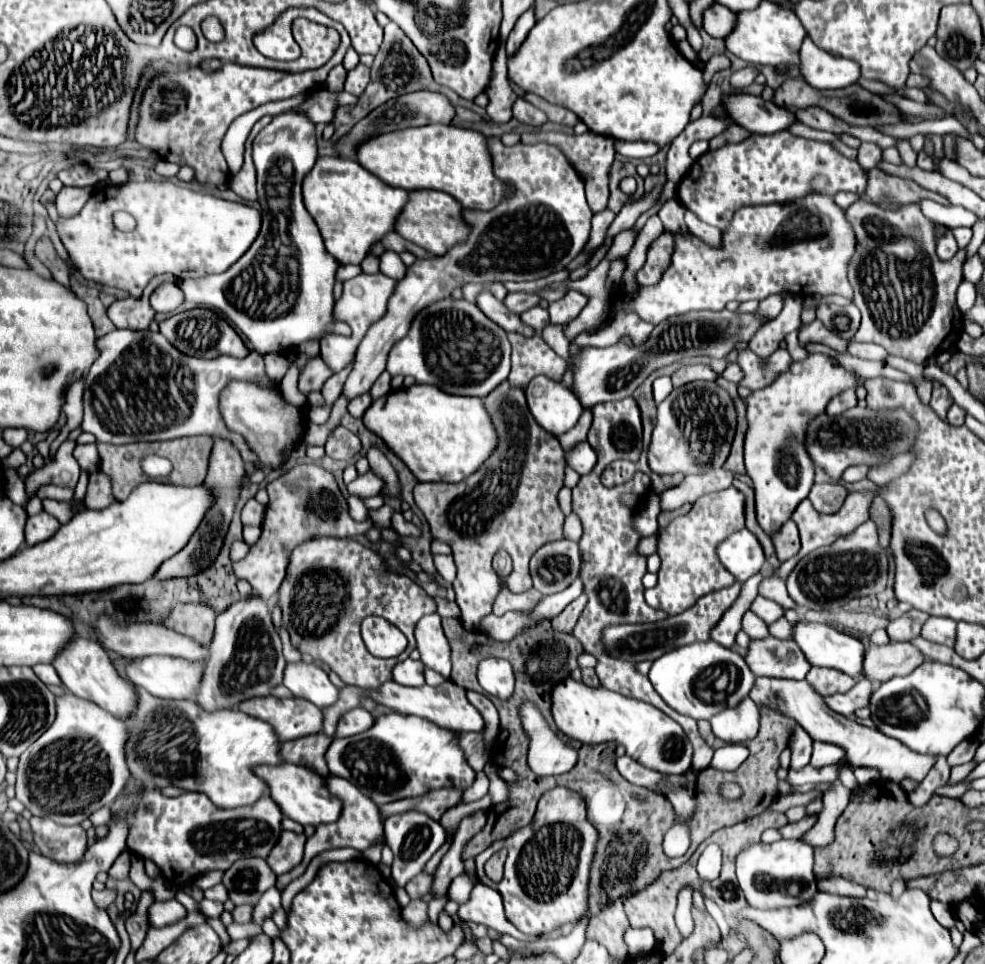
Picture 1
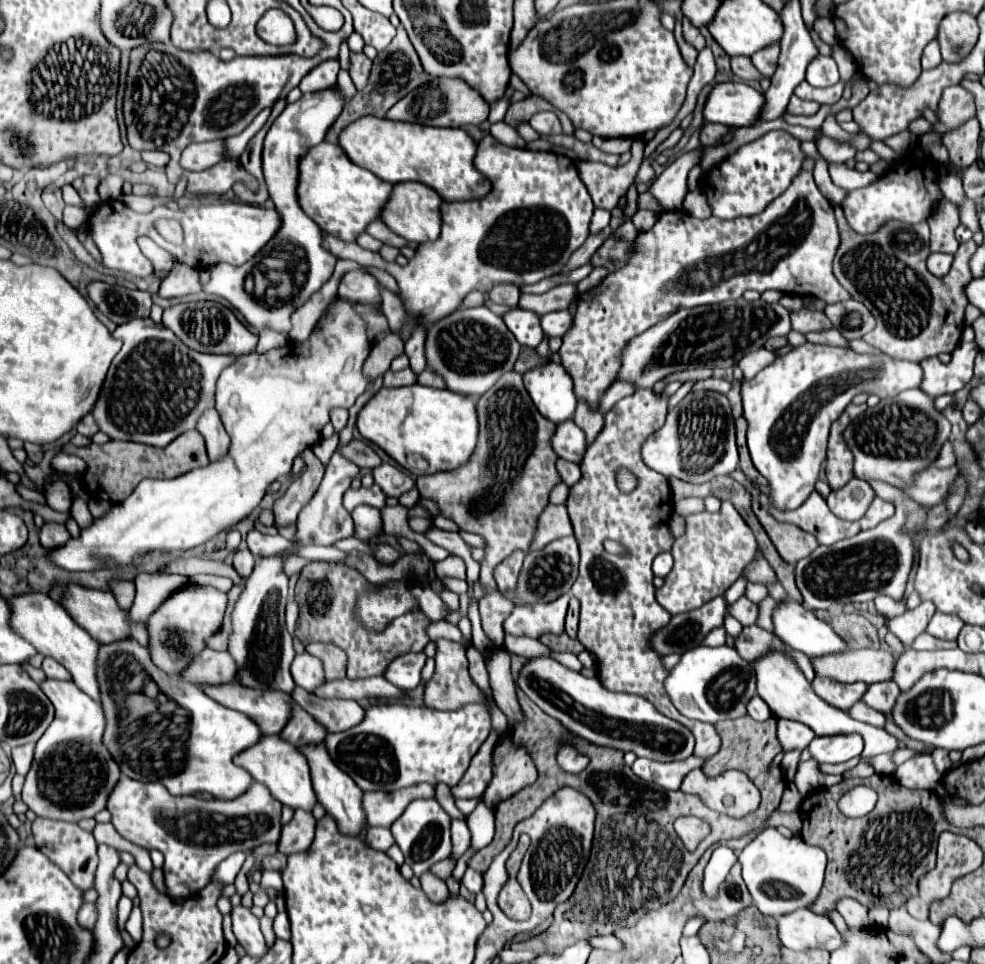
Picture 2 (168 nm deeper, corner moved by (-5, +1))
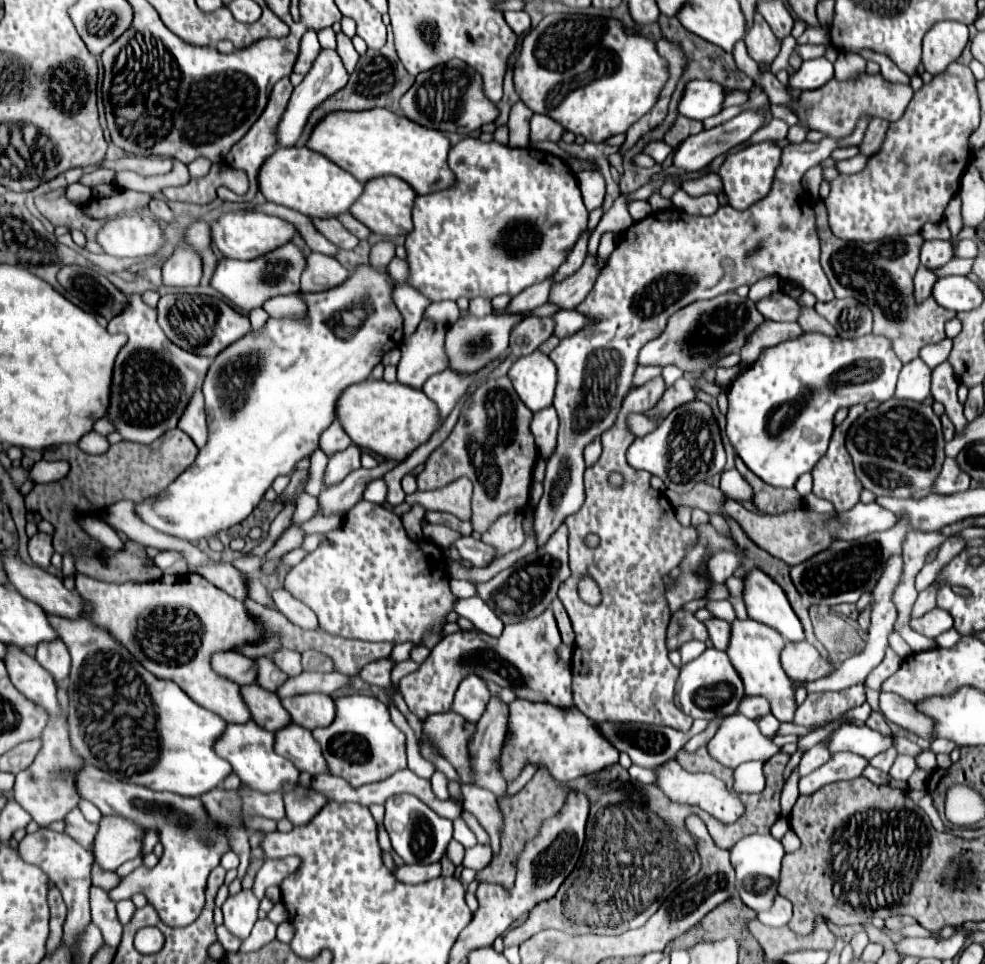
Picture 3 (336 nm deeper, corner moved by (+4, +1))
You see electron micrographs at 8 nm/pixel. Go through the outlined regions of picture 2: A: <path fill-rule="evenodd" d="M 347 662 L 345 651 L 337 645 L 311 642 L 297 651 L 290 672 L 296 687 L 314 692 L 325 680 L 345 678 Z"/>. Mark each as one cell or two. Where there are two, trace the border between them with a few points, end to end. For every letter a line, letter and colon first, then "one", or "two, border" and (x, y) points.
A: two, border (302, 650), (313, 654), (322, 663), (326, 679)

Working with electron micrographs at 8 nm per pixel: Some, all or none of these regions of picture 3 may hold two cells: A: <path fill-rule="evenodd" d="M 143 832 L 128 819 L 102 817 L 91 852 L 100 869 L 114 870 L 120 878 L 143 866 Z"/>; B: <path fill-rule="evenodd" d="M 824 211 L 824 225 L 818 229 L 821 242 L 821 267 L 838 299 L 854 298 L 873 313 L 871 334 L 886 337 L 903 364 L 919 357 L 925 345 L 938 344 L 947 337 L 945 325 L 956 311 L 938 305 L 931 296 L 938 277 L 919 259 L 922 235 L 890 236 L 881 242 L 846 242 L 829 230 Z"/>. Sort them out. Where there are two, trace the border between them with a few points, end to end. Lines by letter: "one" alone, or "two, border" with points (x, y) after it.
A: two, border (140, 856), (125, 860), (114, 870)
B: two, border (921, 264), (915, 270), (912, 278), (914, 295), (919, 301), (930, 296)

